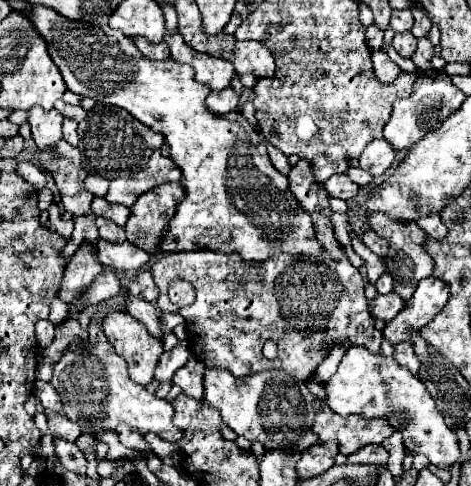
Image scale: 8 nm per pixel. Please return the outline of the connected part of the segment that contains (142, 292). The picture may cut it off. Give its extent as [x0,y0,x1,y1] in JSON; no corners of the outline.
[128,271,158,303]

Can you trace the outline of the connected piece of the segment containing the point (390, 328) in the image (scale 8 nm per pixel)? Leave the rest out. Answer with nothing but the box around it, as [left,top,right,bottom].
[382,277,450,345]

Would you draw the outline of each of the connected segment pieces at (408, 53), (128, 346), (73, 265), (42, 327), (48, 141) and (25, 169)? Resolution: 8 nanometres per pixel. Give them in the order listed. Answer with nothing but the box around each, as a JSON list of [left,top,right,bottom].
[[392,33,418,59],[102,311,164,385],[58,241,104,303],[36,319,56,349],[28,107,62,149],[16,161,46,189]]

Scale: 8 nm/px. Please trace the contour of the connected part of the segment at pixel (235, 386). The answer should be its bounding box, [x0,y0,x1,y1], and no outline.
[204,369,318,451]

